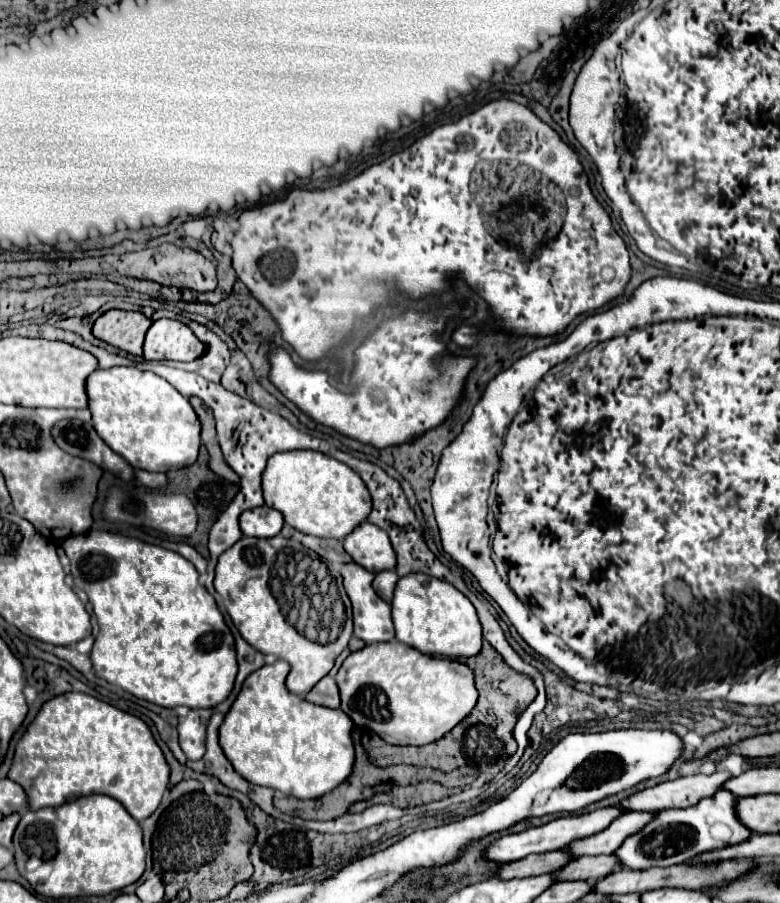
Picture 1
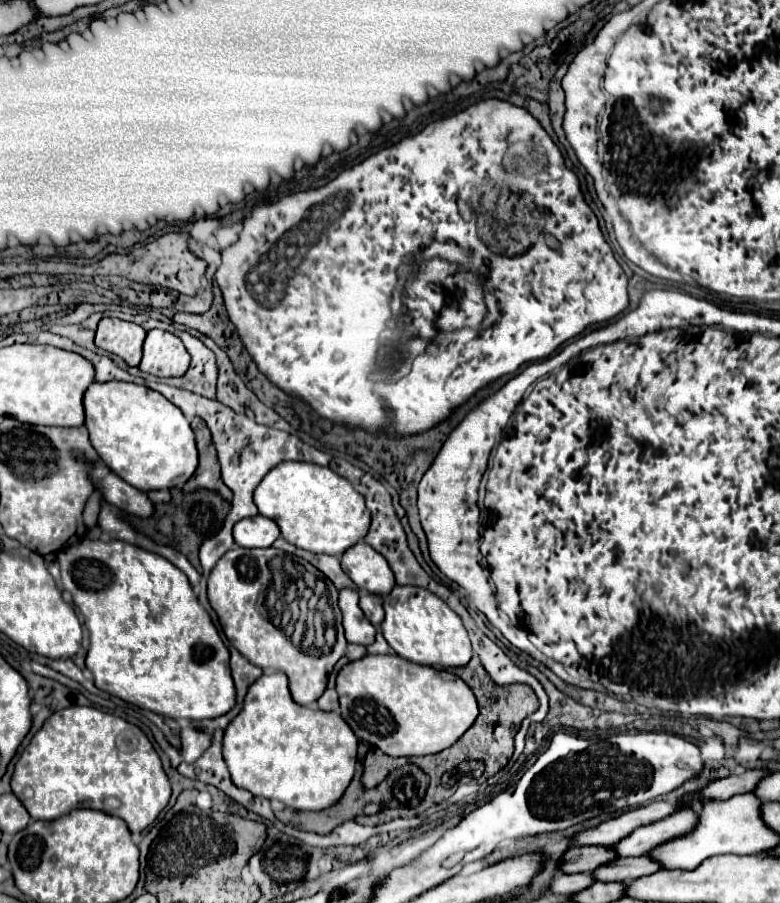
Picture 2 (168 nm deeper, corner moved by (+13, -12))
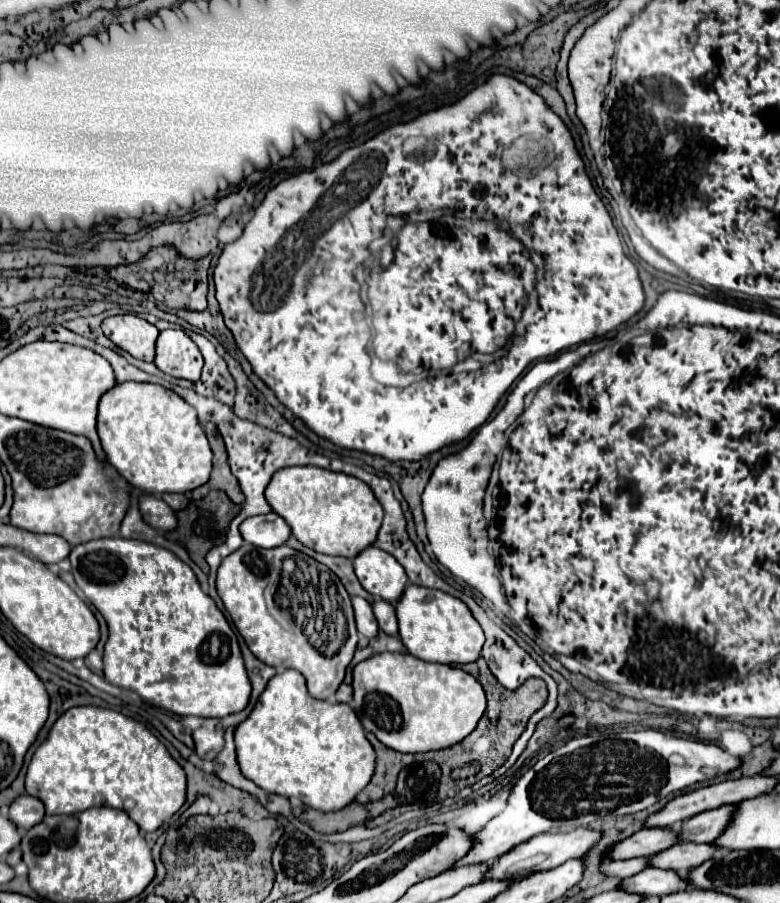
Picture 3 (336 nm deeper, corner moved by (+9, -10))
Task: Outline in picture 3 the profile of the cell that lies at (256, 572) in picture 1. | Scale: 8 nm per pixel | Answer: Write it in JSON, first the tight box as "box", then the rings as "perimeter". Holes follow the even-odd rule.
{"box":[216,542,358,700],"perimeter":[[[244,542],[244,546],[240,546],[234,554],[224,558],[224,562],[220,564],[216,588],[218,588],[218,594],[220,594],[228,614],[232,616],[232,622],[236,624],[238,632],[244,636],[248,648],[252,650],[252,654],[258,660],[266,662],[268,666],[282,664],[286,668],[298,670],[306,678],[308,692],[318,700],[328,700],[334,696],[334,692],[342,684],[346,668],[352,662],[352,656],[356,652],[358,632],[356,632],[351,596],[330,568],[326,568],[324,564],[316,562],[314,558],[310,558],[290,546],[264,550],[264,548],[256,548],[248,542]],[[280,566],[286,566],[286,570],[280,570]],[[278,570],[280,570],[280,574],[278,574]],[[268,582],[270,582],[270,586],[268,586]],[[264,590],[266,590],[266,600],[264,600]],[[304,592],[306,592],[306,596],[324,596],[324,600],[326,600],[324,624],[322,624],[324,632],[320,632],[316,636],[316,640],[310,640],[306,634],[302,634],[300,626],[296,626],[292,630],[292,628],[280,624],[270,614],[270,612],[290,614],[290,618],[294,618],[294,622],[298,622],[296,614],[302,606]],[[266,604],[270,606],[270,612],[268,612]]]}

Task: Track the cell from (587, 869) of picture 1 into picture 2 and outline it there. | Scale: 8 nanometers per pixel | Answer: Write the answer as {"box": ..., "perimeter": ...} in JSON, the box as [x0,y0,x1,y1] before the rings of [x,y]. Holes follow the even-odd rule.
{"box":[592,856,658,882],"perimeter":[[[640,856],[618,858],[610,864],[602,864],[598,870],[592,872],[592,876],[596,882],[628,882],[654,872],[658,872],[658,864],[654,864],[654,860],[646,860],[646,856]]]}

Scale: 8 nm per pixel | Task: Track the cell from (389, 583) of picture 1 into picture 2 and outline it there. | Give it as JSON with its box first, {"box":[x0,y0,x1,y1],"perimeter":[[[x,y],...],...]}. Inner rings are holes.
{"box":[360,592,384,628],"perimeter":[[[364,592],[364,594],[360,596],[360,608],[362,608],[362,612],[366,614],[366,618],[378,628],[380,622],[384,620],[382,596],[378,596],[378,594],[370,594],[370,592]]]}

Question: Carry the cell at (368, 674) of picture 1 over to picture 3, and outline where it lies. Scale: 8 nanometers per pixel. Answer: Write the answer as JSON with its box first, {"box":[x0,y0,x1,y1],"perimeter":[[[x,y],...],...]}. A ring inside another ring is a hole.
{"box":[352,652,486,754],"perimeter":[[[382,652],[356,664],[352,688],[354,688],[352,708],[358,714],[364,730],[372,732],[380,742],[384,742],[396,752],[416,754],[416,752],[442,750],[454,746],[456,742],[462,742],[476,728],[478,720],[486,710],[484,690],[470,674],[454,666],[418,660],[412,654]]]}

